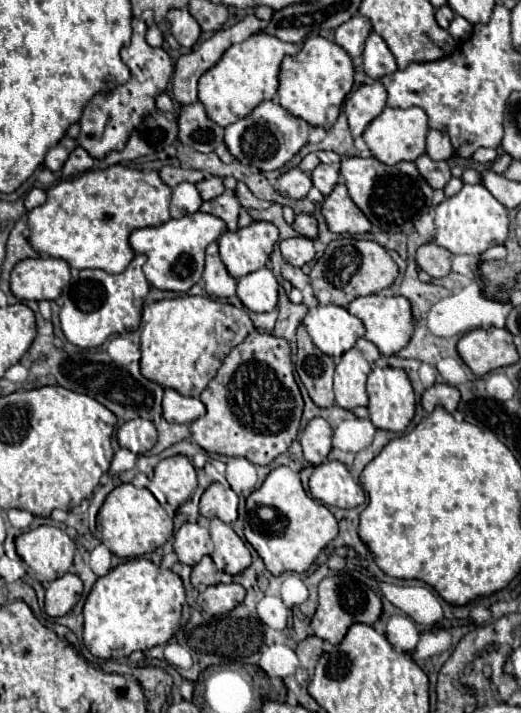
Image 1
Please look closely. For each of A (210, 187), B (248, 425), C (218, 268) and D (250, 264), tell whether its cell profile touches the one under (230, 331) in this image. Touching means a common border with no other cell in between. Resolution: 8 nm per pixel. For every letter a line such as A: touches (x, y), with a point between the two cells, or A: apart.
A: apart
B: touches (222, 361)
C: touches (216, 298)
D: apart

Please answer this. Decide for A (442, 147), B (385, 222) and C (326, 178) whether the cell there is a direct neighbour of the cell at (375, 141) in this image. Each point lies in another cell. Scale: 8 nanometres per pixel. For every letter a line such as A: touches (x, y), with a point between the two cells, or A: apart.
A: touches (425, 141)
B: touches (389, 164)
C: apart

